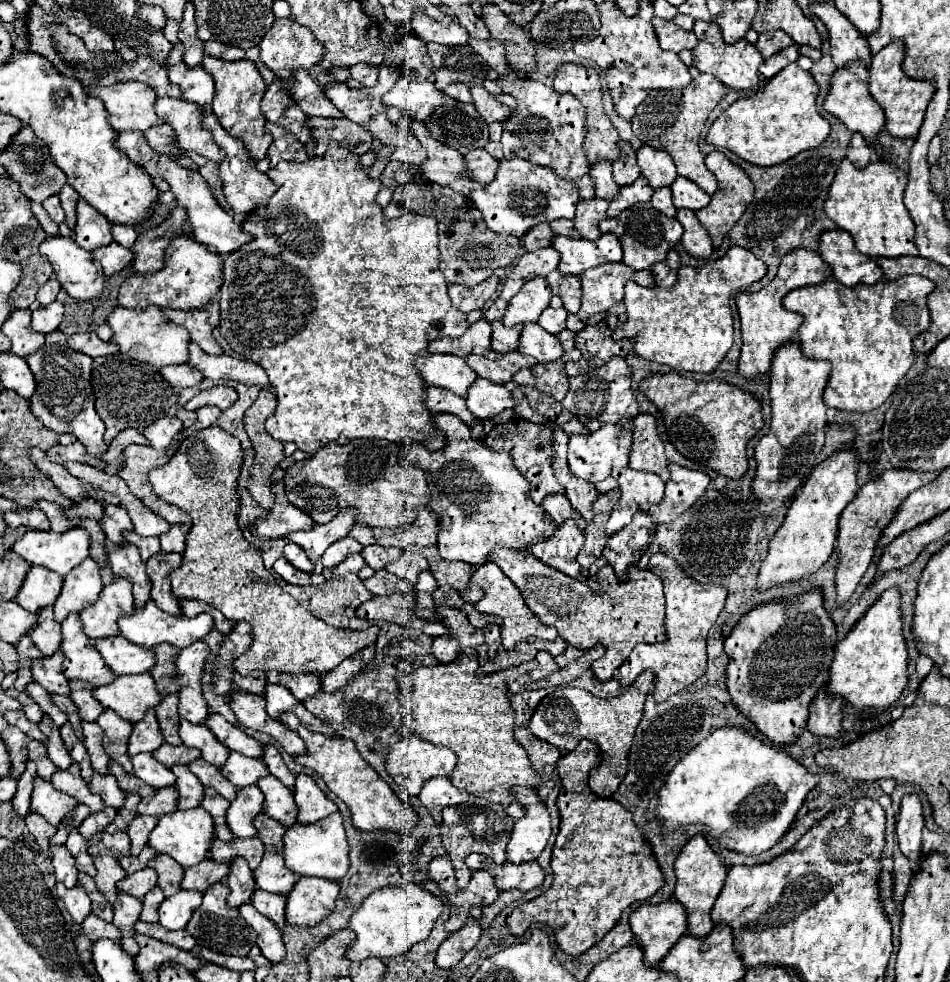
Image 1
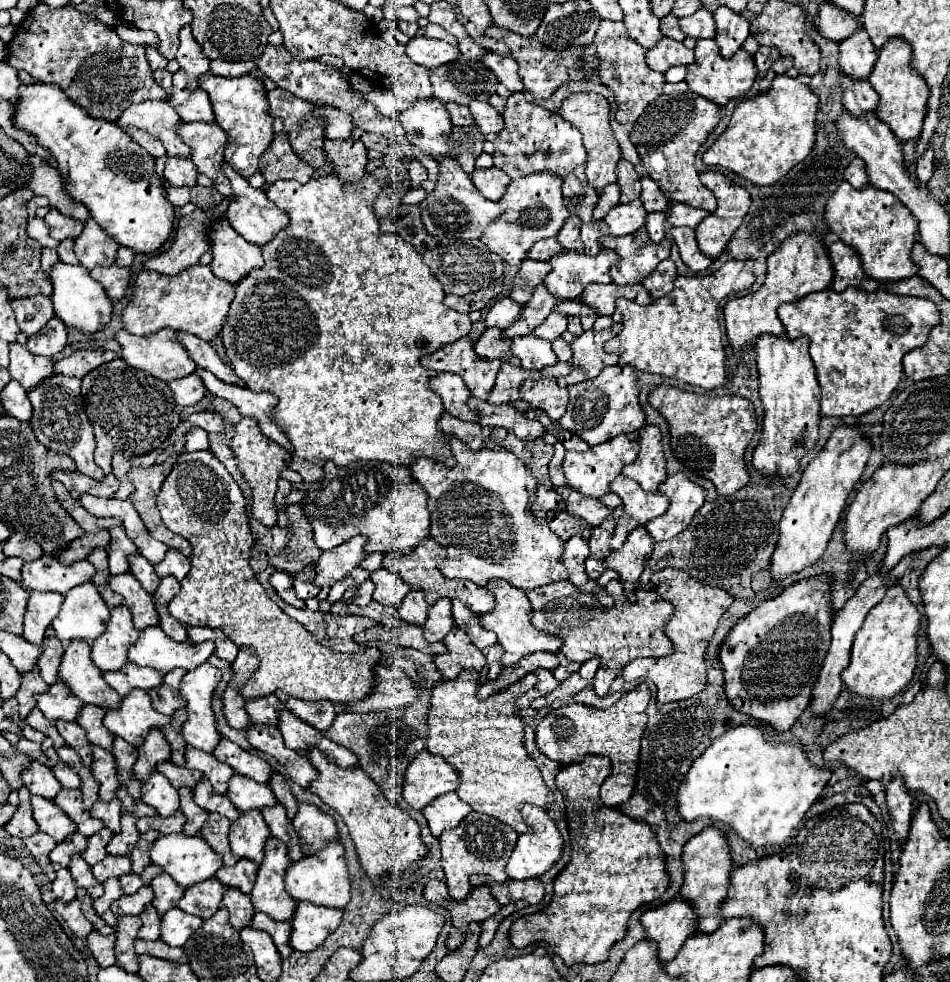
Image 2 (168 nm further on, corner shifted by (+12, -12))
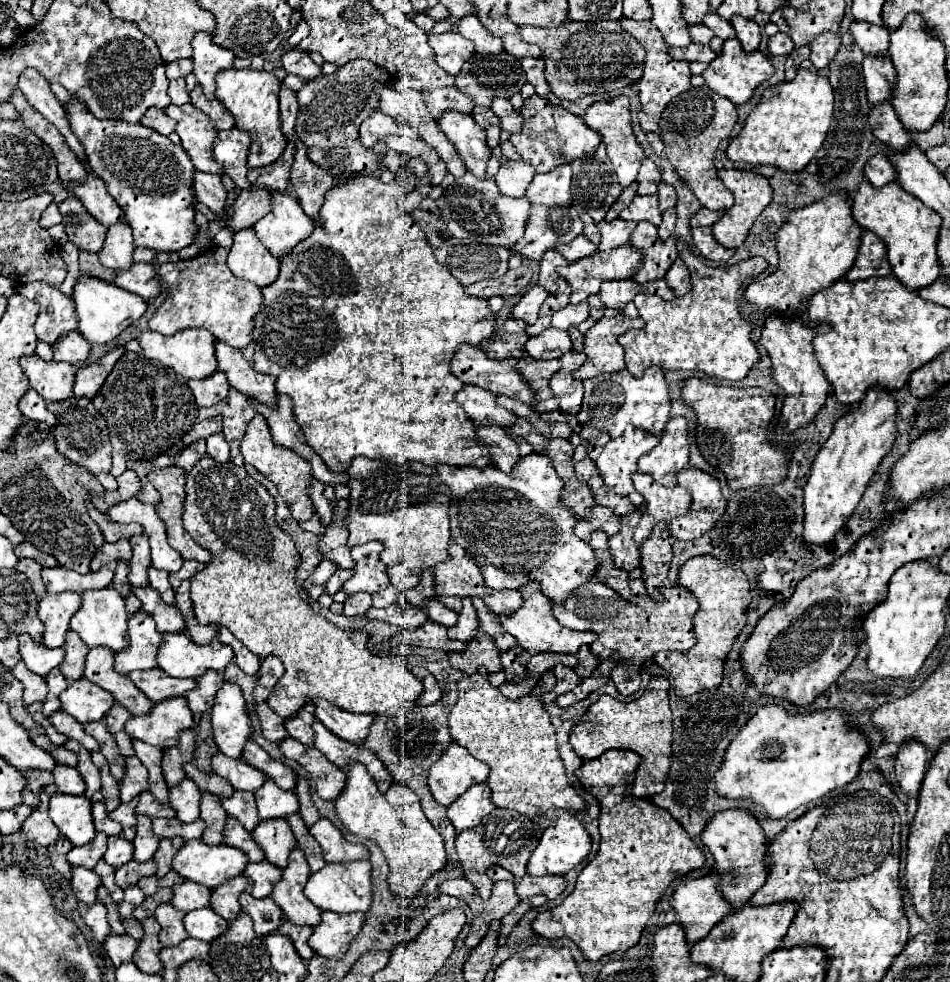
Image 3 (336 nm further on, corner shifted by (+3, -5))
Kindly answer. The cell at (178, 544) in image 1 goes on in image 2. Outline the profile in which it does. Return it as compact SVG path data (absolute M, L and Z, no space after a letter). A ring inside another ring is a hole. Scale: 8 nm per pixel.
M170 549L170 551L168 551L168 557L164 557L164 561L162 561L160 565L156 565L154 569L156 569L156 573L160 575L160 579L172 575L172 577L176 577L178 581L182 581L182 579L188 575L188 571L190 571L190 559L184 557L180 551Z

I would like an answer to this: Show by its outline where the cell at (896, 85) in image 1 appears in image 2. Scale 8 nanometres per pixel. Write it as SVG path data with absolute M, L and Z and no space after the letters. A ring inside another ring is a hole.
M892 37L880 49L880 57L878 57L878 61L874 65L874 71L870 75L870 85L880 95L880 105L878 105L876 117L880 121L884 121L900 141L918 139L920 133L922 133L924 117L928 113L930 89L924 83L922 75L918 71L914 73L914 69L910 67L910 61L912 61L910 43L906 43L900 37Z

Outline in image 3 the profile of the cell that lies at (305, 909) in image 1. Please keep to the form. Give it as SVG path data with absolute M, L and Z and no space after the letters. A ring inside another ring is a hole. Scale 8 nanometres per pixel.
M321 912L321 922L313 928L309 946L327 958L339 958L345 954L349 942L357 936L365 922L365 914L333 914Z

